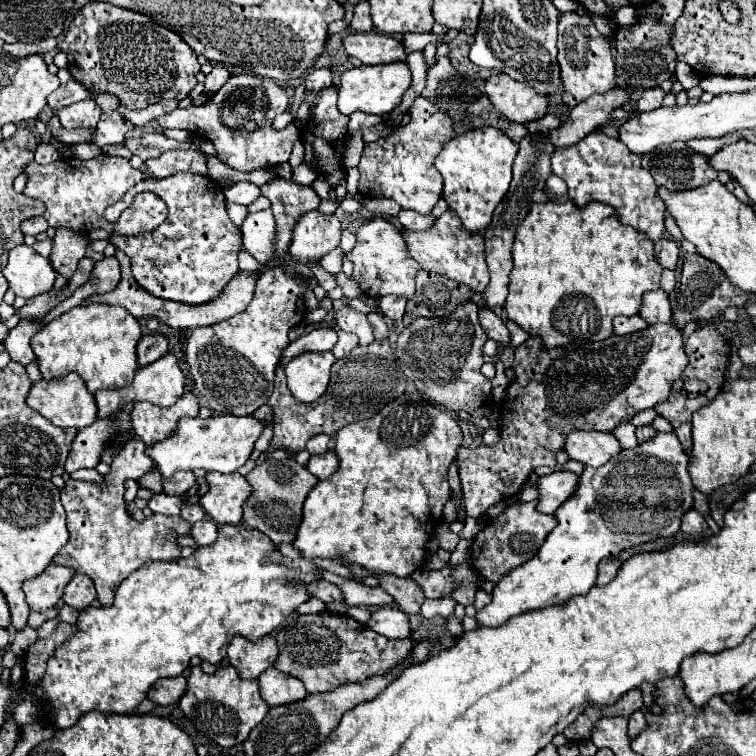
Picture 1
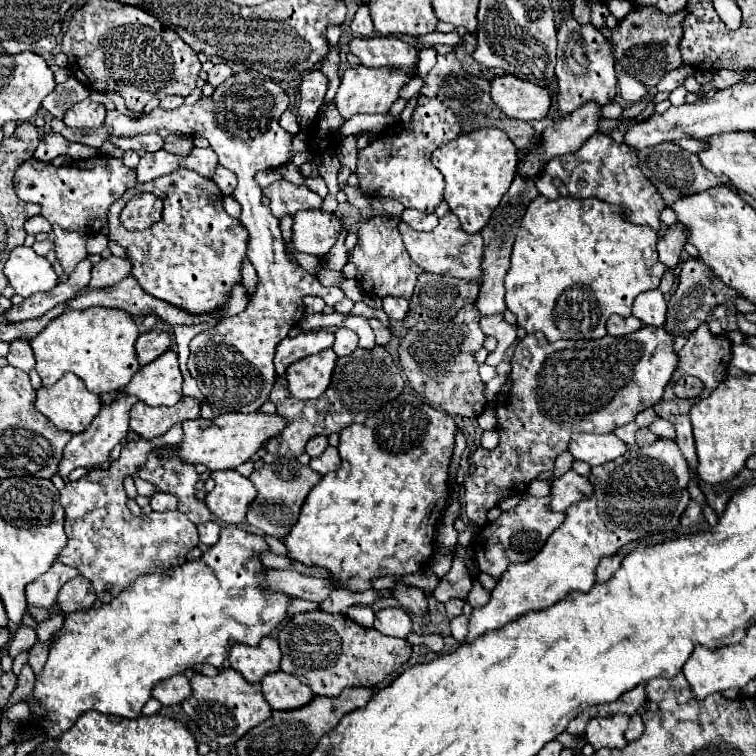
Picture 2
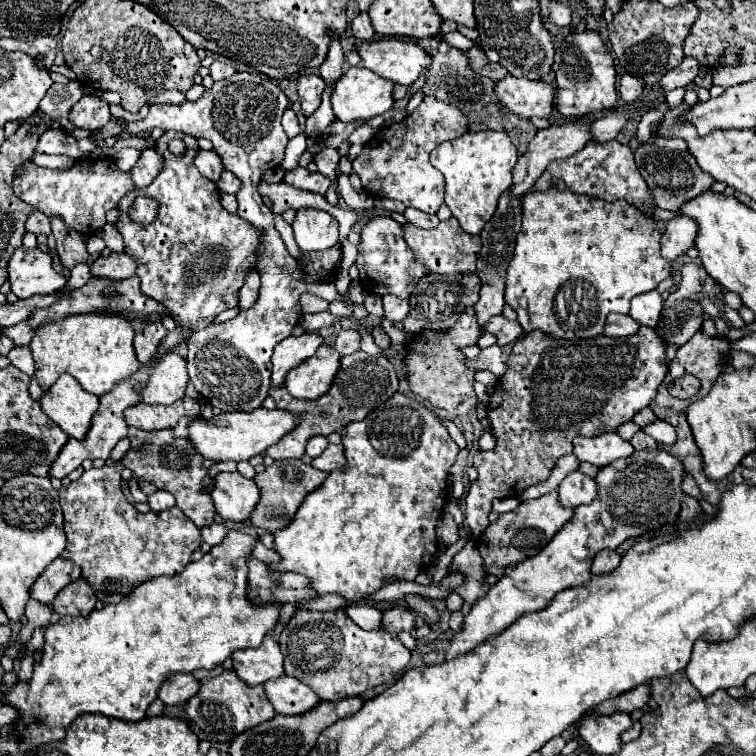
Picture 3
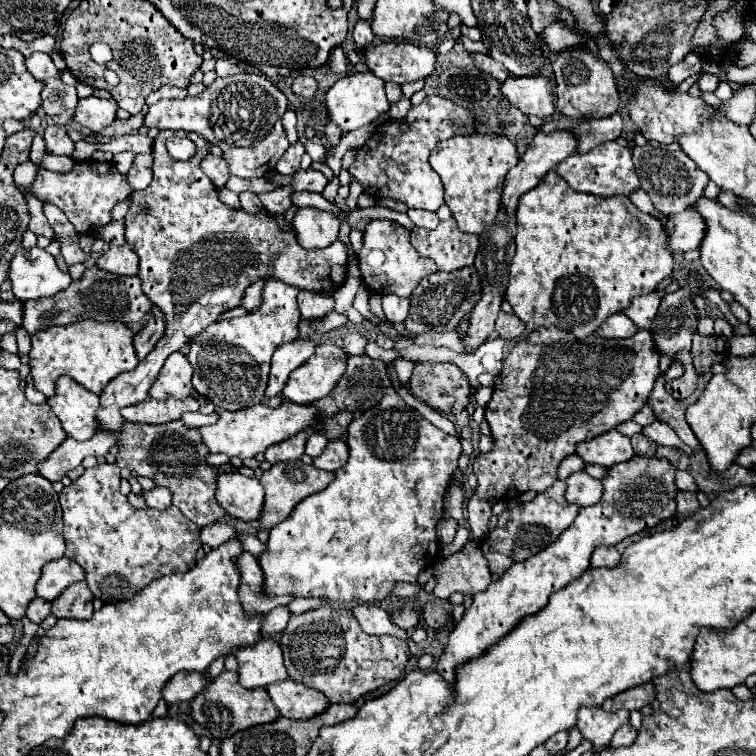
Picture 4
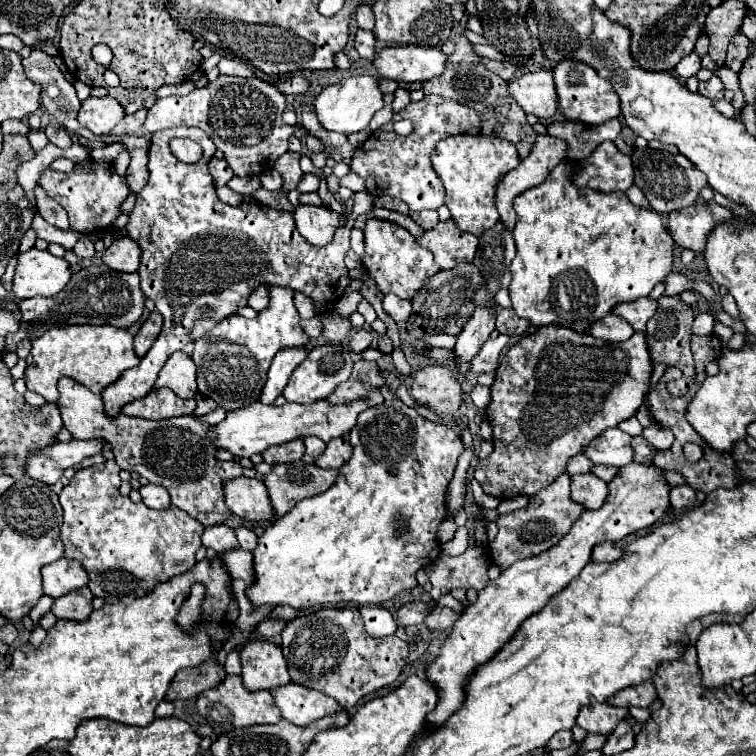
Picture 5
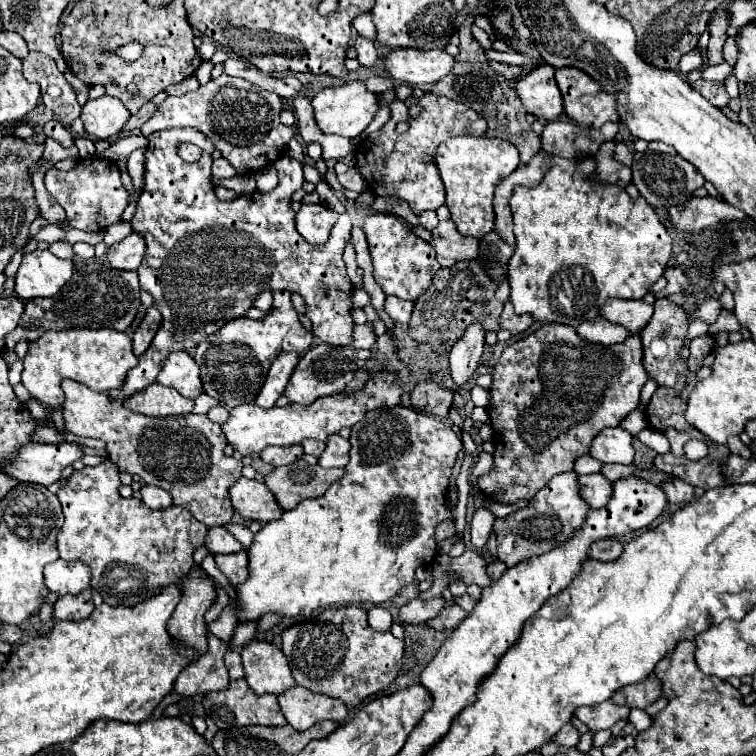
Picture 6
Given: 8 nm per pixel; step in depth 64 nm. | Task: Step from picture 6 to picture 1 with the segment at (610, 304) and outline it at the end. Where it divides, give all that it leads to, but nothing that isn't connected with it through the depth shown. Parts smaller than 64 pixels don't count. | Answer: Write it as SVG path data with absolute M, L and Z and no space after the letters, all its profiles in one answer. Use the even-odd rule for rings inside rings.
M660 288L660 290L656 290L656 292L648 292L646 296L642 296L640 316L642 316L648 324L672 322L672 306L670 306L668 294Z

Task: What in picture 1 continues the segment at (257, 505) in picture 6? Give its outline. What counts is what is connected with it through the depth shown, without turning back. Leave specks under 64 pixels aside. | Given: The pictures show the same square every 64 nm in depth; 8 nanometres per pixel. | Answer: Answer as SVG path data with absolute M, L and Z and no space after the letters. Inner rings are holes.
M240 472L206 474L210 490L200 498L204 512L218 524L238 524L242 520L242 504L250 496L252 488Z

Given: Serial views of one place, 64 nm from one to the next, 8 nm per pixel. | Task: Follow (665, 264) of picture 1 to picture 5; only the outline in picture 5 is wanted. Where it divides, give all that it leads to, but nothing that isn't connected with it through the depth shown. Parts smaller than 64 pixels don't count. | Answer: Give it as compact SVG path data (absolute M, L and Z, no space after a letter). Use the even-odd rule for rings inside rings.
M698 200L694 206L668 214L668 232L680 248L702 252L708 232L720 222L734 218L728 208L718 206L714 200Z

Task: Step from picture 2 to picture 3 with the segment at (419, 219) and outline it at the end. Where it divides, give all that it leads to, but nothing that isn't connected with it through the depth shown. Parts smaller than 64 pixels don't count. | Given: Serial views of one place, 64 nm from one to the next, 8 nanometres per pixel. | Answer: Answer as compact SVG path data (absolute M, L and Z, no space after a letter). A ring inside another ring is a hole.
M406 208L404 216L406 216L406 220L408 220L410 224L414 224L414 226L418 226L418 228L434 228L434 226L438 226L438 222L440 222L436 214L428 216L428 214L424 214L424 212L416 210L416 208Z

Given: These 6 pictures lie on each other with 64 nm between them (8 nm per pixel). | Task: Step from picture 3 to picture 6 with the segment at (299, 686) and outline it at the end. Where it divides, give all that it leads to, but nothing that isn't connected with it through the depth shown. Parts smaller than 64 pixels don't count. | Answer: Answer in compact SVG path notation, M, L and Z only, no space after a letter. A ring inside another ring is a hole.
M294 686L288 692L282 692L278 696L278 704L288 724L296 730L306 730L328 718L344 722L348 716L348 710L340 700L316 694L304 686Z

